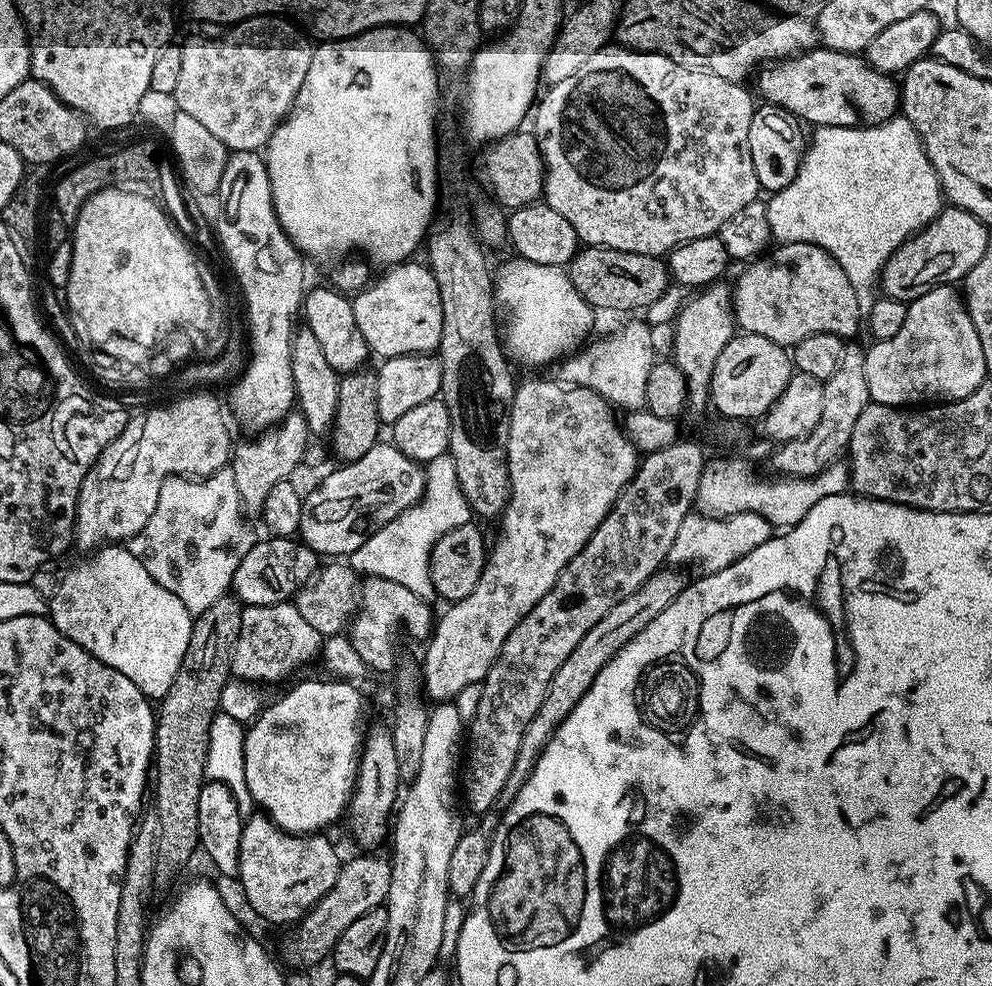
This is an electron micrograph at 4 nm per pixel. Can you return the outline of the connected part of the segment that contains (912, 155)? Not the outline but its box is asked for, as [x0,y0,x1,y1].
[767,114,946,314]

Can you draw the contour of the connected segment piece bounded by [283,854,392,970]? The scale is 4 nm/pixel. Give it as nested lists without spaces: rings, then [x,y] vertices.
[[[360,854],[353,860],[345,859],[340,866],[340,873],[332,889],[295,925],[296,937],[284,944],[283,963],[292,970],[312,970],[319,960],[327,961],[332,948],[342,938],[350,925],[362,918],[366,910],[381,907],[390,894],[390,878],[392,877],[392,861],[387,855]]]

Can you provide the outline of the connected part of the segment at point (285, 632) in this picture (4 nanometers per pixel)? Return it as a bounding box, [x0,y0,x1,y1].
[231,603,322,681]

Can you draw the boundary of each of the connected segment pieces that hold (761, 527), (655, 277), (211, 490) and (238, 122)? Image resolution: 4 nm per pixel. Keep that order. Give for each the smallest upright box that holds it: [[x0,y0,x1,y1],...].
[[667,510,774,573],[566,246,670,314],[126,467,254,614],[174,14,314,152]]

